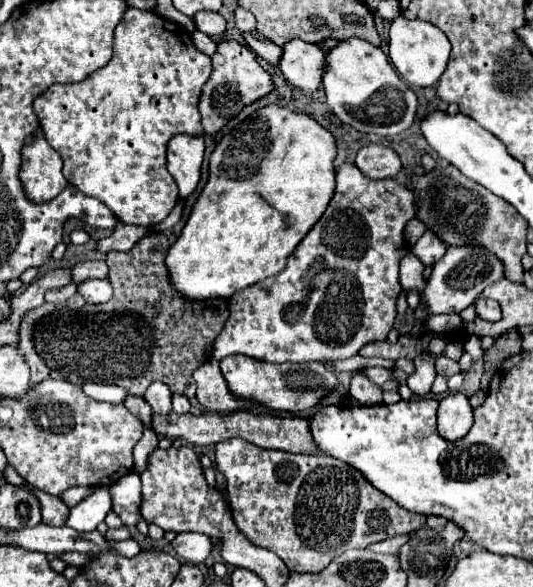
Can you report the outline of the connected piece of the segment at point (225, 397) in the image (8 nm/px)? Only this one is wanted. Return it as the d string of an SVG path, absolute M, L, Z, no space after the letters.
M208 359L196 369L194 381L198 383L196 399L210 411L224 413L224 411L236 411L240 407L250 405L250 403L242 403L242 399L234 399L234 395L230 395L216 359Z

